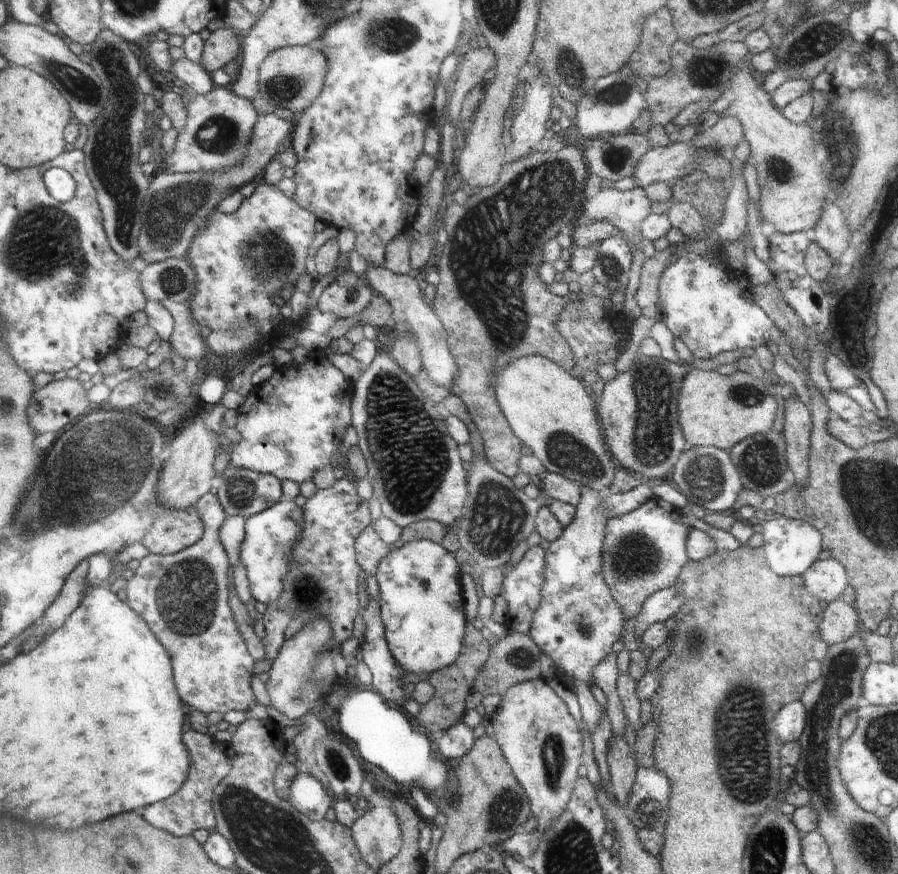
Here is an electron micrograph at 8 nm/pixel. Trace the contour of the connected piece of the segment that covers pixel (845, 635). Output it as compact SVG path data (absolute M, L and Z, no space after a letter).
M842 596L828 603L821 614L821 639L830 645L846 643L851 636L858 633L858 616L853 606L848 606Z

